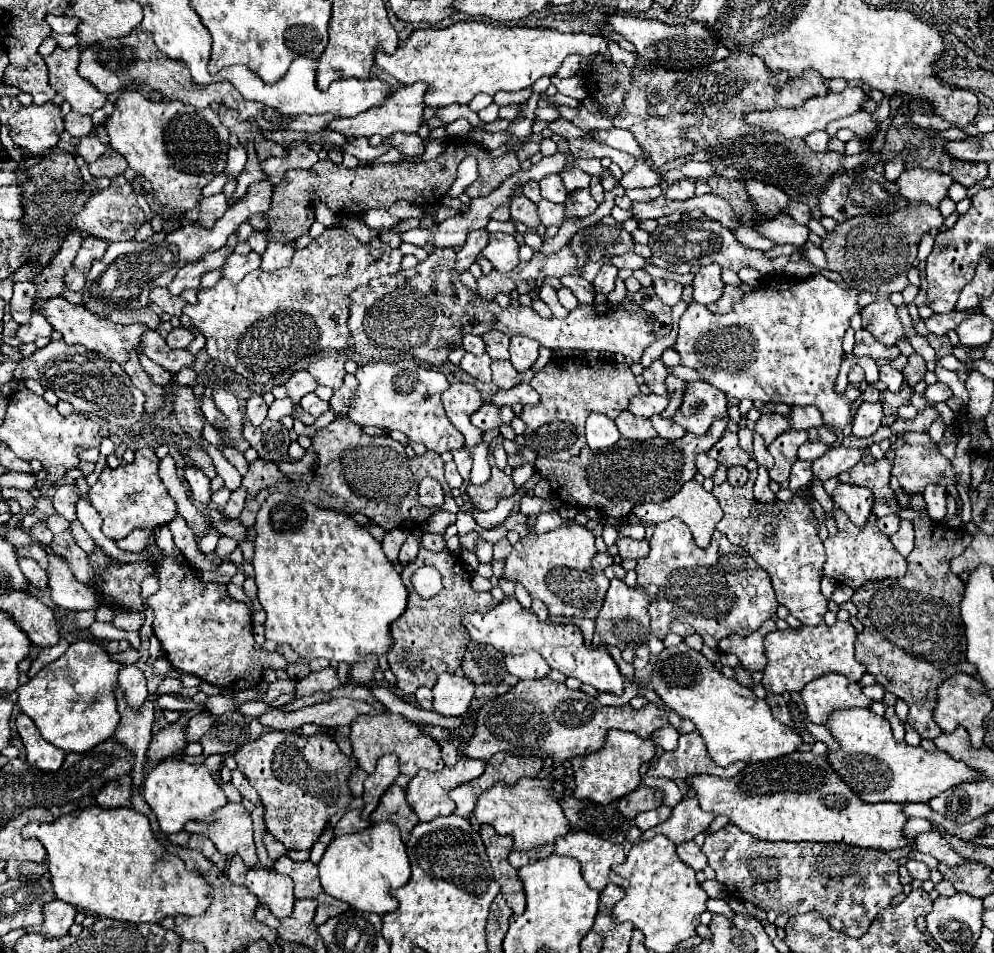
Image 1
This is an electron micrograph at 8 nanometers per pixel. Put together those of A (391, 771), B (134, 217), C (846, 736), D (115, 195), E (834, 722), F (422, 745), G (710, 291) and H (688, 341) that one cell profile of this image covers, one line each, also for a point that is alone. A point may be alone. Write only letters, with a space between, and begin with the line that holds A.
A
B D
C E
F
G
H

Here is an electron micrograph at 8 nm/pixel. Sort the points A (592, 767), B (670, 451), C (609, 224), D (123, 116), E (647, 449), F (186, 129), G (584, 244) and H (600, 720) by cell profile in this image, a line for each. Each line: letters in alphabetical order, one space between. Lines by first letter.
A
B E
C G
D F
H

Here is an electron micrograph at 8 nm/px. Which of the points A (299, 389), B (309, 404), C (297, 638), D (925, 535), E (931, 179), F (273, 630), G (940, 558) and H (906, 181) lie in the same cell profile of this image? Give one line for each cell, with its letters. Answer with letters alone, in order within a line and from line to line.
A
B
C F
D G
E H

